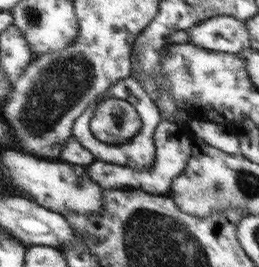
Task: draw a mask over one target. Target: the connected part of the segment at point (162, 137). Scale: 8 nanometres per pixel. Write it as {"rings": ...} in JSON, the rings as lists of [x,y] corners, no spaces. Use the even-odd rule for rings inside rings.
{"rings":[[[161,122],[155,130],[154,140],[157,152],[155,153],[155,162],[147,168],[134,168],[133,166],[120,166],[104,161],[95,160],[87,166],[89,174],[94,182],[107,189],[140,189],[148,194],[168,195],[172,182],[180,173],[188,168],[189,158],[192,156],[194,142],[190,138],[190,129],[188,127],[178,126],[176,122]]]}

